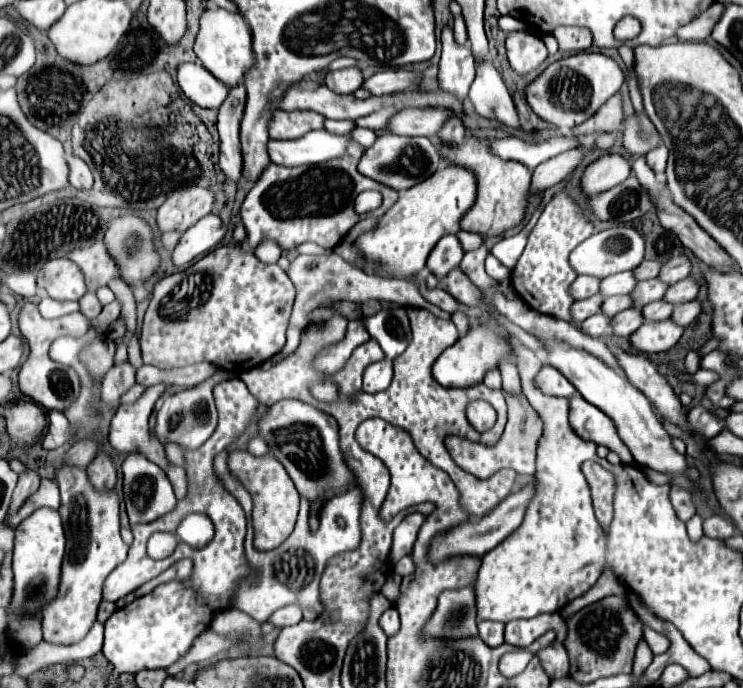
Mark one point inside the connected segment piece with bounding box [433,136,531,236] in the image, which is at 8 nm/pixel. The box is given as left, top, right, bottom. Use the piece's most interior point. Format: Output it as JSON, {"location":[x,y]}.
{"location":[502,187]}

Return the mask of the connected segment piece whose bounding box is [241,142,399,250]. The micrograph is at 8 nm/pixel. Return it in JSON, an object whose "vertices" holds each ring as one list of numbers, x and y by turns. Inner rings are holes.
{"vertices":[[351,142,349,150,341,158,333,158,317,166,287,168,269,164,255,186,249,190,241,206,241,218,247,230,247,244,255,248,261,240,271,238,283,250,297,248,303,242,315,242,323,248,335,248,345,238,345,234,363,218,353,210,353,198,363,190,377,190,383,194,383,204,365,216,379,218,381,214,385,214,395,204,399,192,357,172,357,162,363,152,363,146]]}

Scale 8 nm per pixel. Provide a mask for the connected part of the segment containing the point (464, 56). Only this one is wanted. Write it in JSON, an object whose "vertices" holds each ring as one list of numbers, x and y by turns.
{"vertices":[[443,26,443,58,439,62,439,90,449,90,457,98,467,98,469,86,475,78,475,60,469,46,457,46,453,30]]}

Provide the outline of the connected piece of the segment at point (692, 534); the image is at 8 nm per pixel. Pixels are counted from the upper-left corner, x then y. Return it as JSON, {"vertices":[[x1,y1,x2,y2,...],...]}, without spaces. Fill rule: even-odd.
{"vertices":[[693,516,693,518,687,522,687,534,689,534,689,538,699,540,699,538,703,536,701,524,703,524,703,518,701,518,701,516]]}

